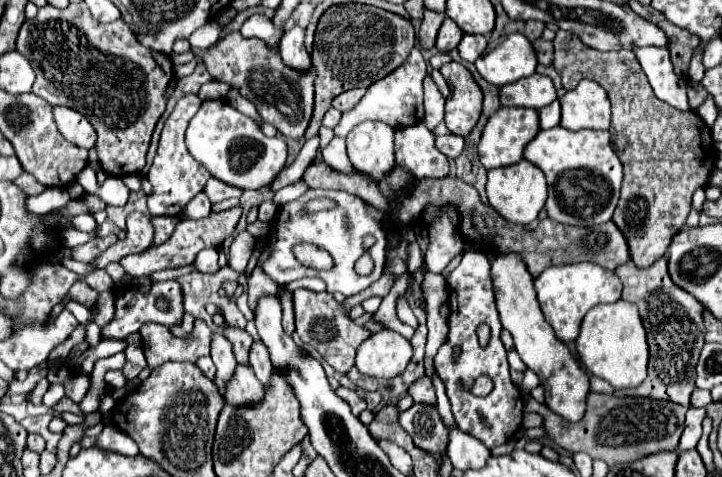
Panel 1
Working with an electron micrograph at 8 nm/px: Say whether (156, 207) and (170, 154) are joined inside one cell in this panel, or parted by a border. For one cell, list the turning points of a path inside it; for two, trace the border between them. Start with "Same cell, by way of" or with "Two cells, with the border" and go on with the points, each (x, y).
Same cell, by way of (155, 202), (173, 198)

